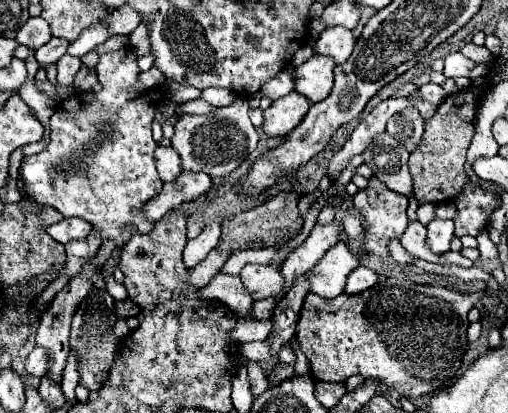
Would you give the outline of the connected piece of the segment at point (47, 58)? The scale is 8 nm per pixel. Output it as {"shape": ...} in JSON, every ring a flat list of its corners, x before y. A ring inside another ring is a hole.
{"shape":[[52,37,46,45,42,45,38,51,36,51,36,61,40,67,46,67,50,63,56,63,68,49,68,41,66,39,58,39,58,37]]}

